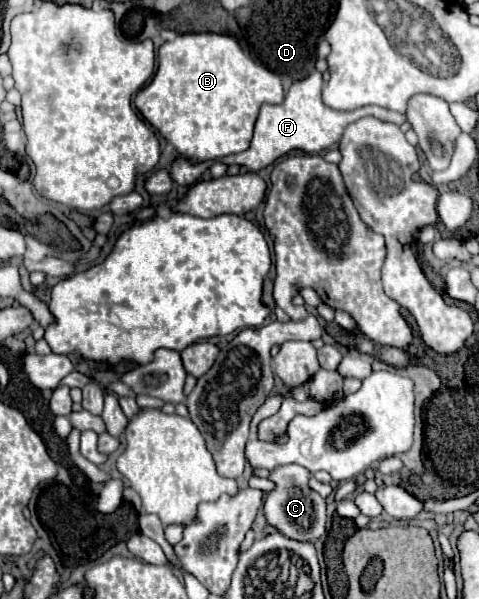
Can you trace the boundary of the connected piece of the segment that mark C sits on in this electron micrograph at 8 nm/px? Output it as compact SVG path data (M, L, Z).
M297 465L289 467L277 467L271 473L271 481L277 483L277 489L267 493L265 497L265 517L267 523L277 527L283 535L297 539L297 541L317 541L321 535L325 535L325 499L311 491L307 481L309 481L309 471Z

